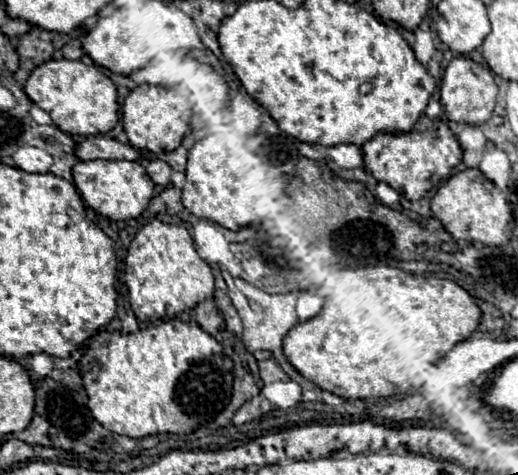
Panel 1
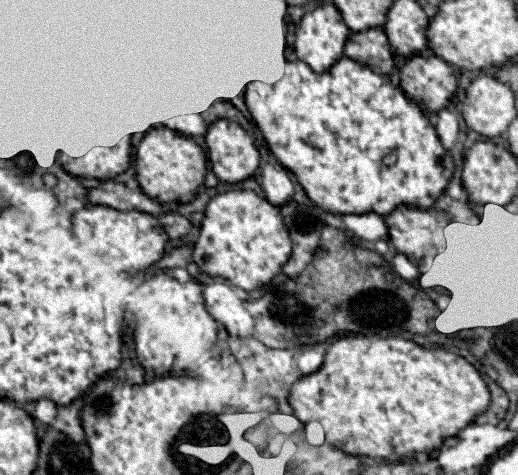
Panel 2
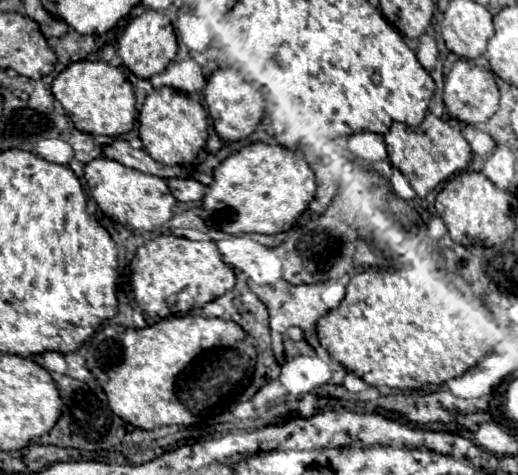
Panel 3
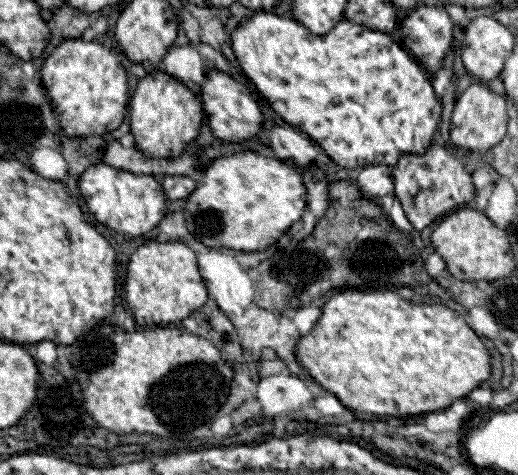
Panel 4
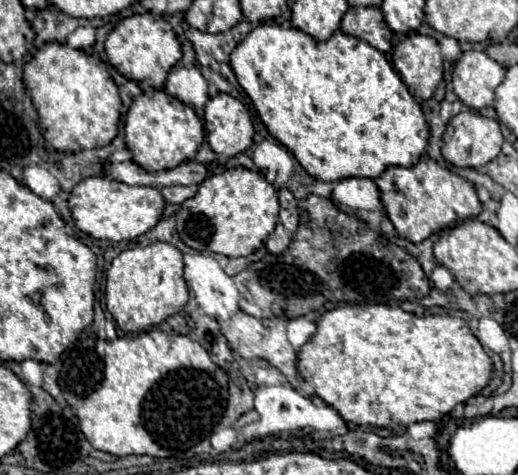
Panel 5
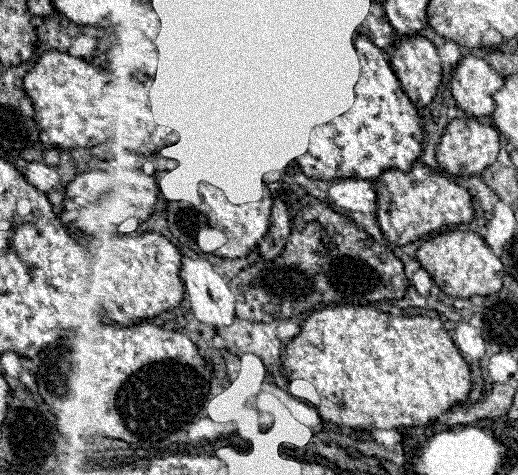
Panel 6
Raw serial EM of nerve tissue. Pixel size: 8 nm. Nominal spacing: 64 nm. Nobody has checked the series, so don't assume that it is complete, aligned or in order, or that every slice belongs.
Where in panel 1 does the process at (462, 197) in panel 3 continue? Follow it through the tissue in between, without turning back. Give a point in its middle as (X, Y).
(468, 206)

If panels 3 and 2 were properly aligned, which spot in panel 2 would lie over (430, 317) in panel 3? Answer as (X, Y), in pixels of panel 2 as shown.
(423, 384)

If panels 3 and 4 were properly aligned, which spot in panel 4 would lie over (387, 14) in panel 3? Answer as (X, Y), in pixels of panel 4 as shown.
(405, 43)

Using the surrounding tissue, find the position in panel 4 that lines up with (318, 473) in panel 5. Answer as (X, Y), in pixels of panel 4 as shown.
(324, 459)

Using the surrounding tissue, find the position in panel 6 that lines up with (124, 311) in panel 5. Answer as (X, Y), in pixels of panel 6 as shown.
(113, 300)

